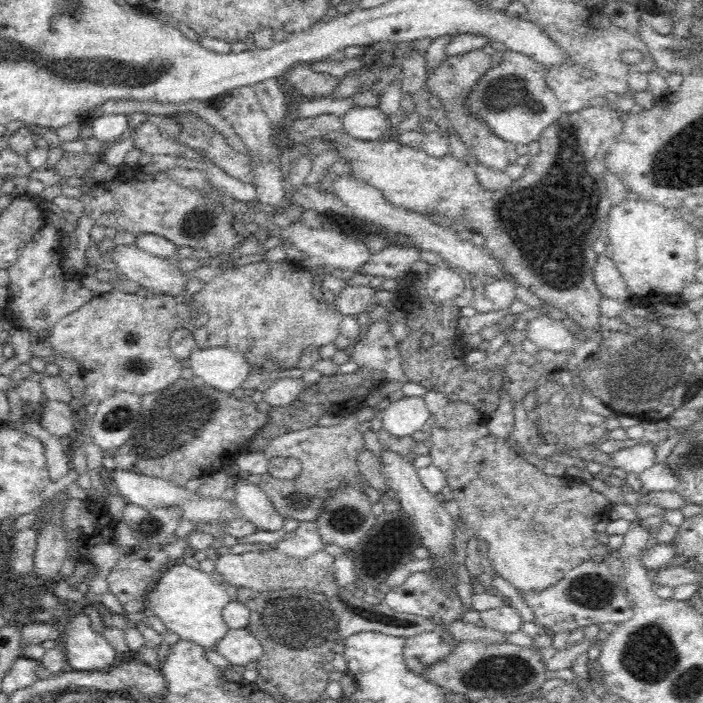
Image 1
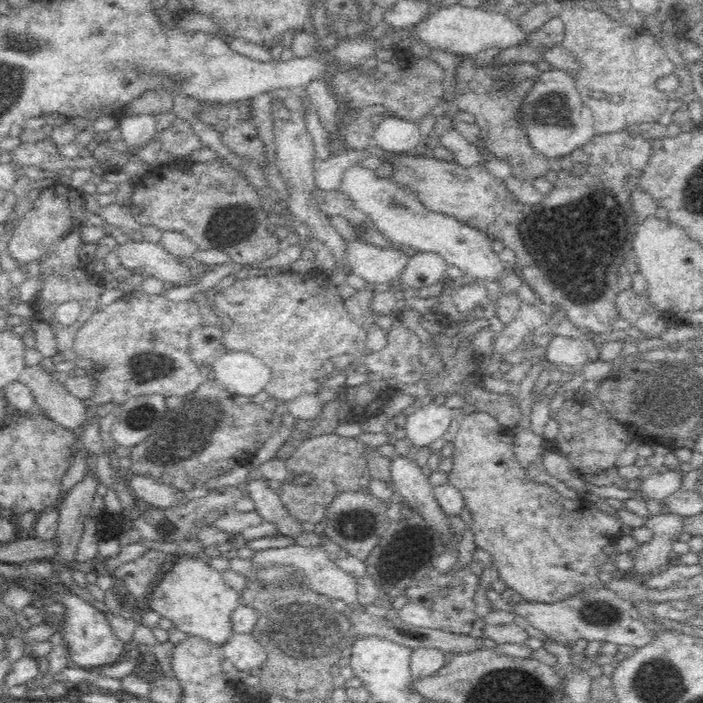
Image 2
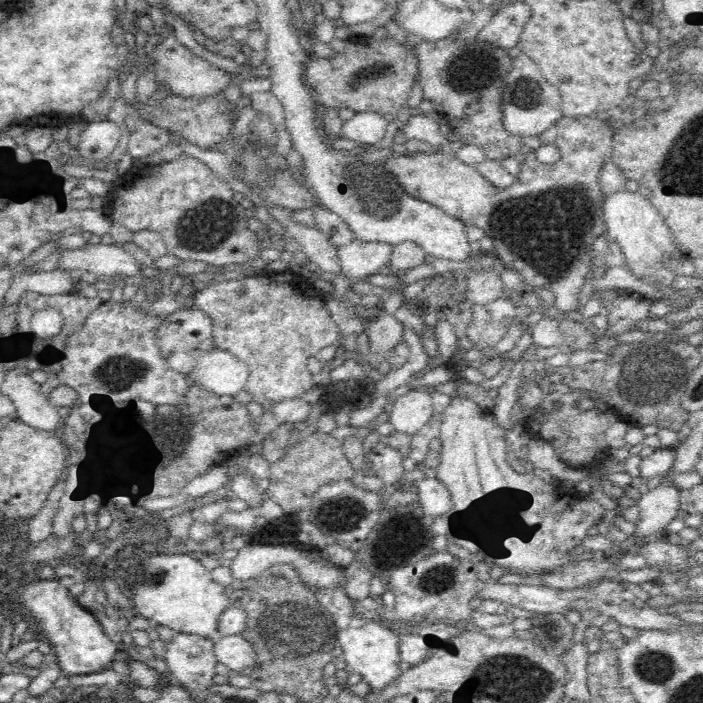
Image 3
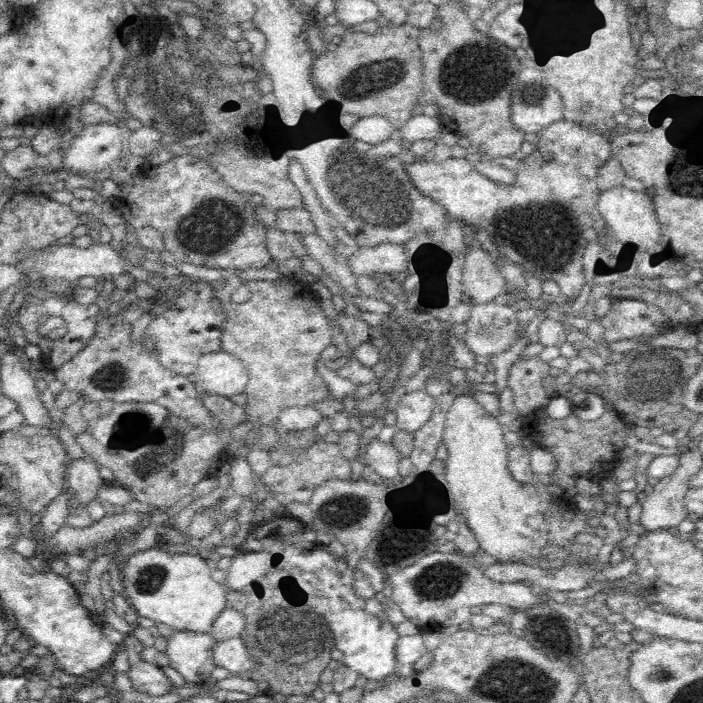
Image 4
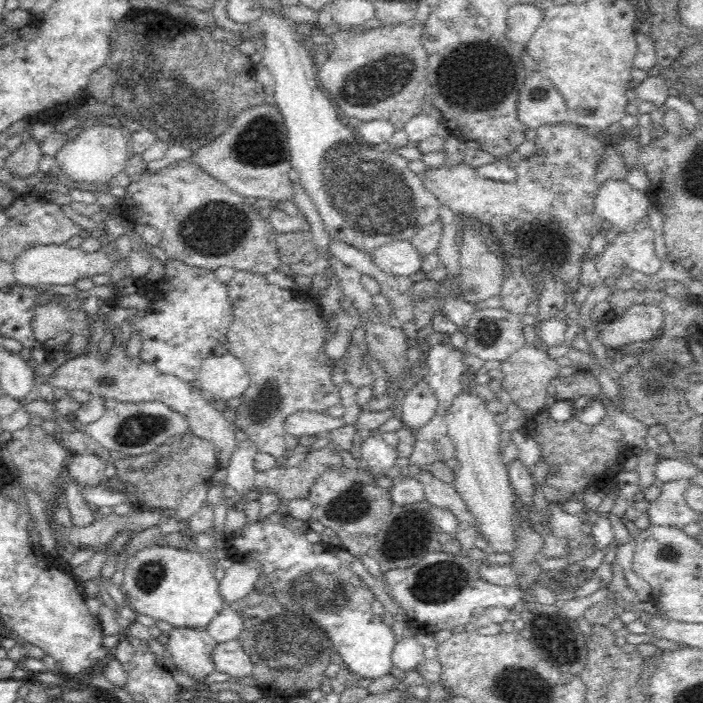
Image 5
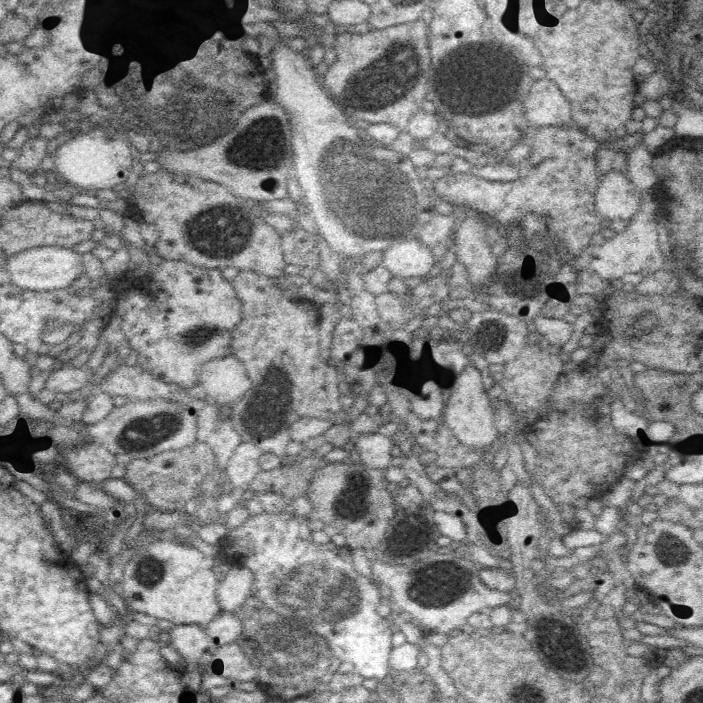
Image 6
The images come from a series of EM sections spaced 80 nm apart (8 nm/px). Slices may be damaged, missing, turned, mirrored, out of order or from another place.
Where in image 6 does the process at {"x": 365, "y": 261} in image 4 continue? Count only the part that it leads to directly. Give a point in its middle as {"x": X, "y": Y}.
{"x": 409, "y": 259}

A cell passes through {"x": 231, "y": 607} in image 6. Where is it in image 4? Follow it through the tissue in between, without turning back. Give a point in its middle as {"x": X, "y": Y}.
{"x": 246, "y": 568}

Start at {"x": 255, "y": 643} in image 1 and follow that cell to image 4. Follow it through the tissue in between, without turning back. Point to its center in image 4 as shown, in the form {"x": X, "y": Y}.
{"x": 233, "y": 655}

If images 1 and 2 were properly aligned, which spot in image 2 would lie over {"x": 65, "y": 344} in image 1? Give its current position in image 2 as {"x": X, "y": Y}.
{"x": 87, "y": 338}

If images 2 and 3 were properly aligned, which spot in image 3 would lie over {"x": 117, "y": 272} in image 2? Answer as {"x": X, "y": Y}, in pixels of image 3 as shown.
{"x": 91, "y": 276}

